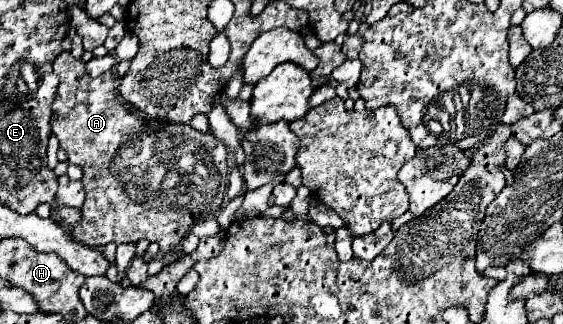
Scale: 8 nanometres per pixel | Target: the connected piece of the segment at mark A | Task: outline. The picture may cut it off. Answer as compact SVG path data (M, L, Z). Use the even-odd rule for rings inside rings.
M68 51L60 53L54 61L54 71L56 75L60 77L60 85L58 85L58 93L56 93L56 99L52 101L52 121L50 121L50 129L52 133L58 137L60 141L60 147L68 153L68 161L74 163L74 165L80 165L84 169L84 177L82 177L82 183L84 183L84 191L88 195L88 203L84 203L84 223L80 223L80 227L74 227L72 229L72 237L88 247L104 247L108 243L138 243L142 239L148 239L148 241L156 241L160 245L160 251L168 253L172 251L184 237L186 233L192 229L194 223L206 219L206 217L212 217L216 215L222 205L226 203L226 189L228 189L228 167L226 167L226 145L216 139L212 133L200 133L196 129L192 129L190 125L178 125L178 123L160 123L160 121L146 121L134 113L130 113L124 103L120 103L120 95L118 95L118 89L116 89L116 73L114 71L108 71L100 77L90 77L88 75L88 69L86 69L86 63L82 59L74 59Z

